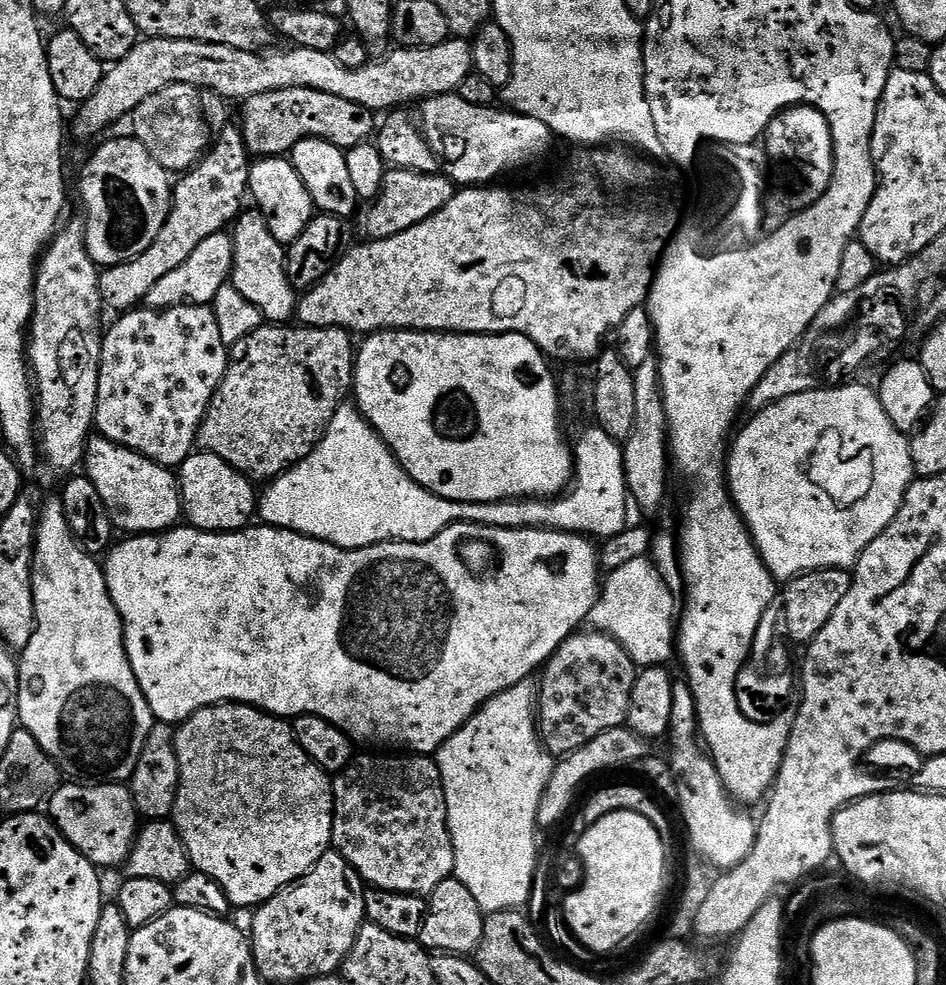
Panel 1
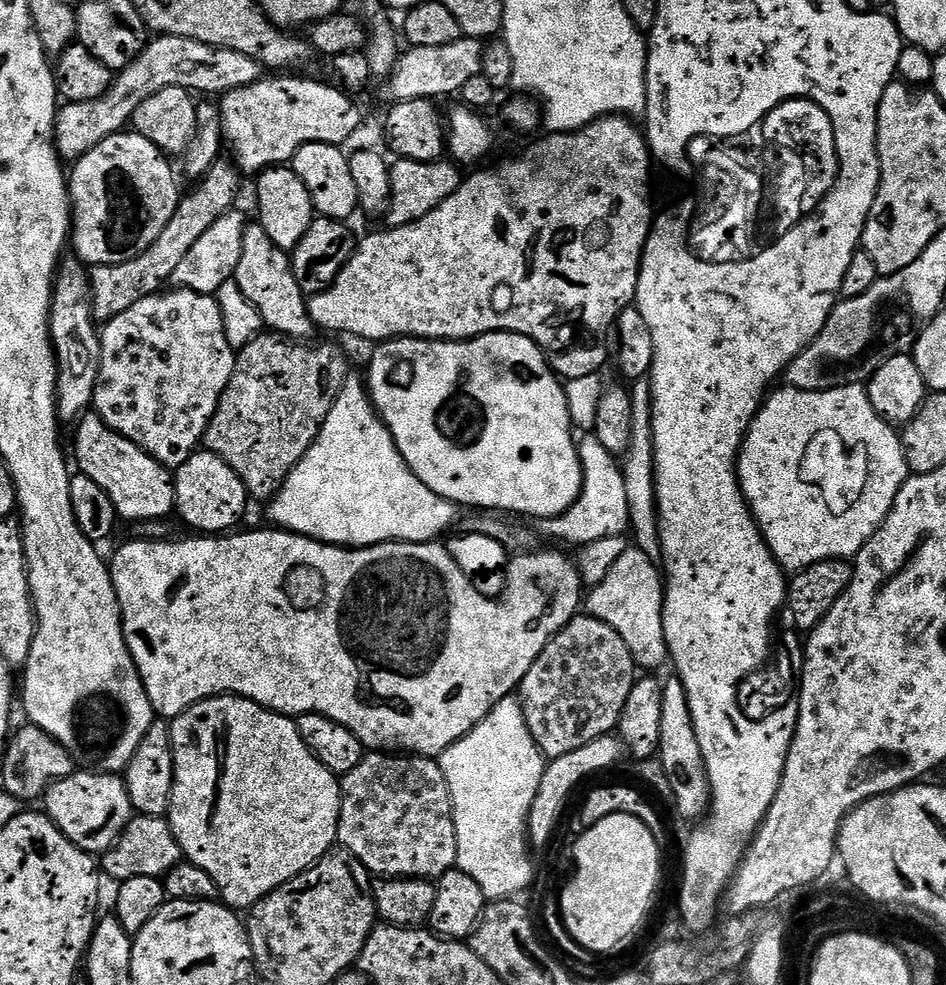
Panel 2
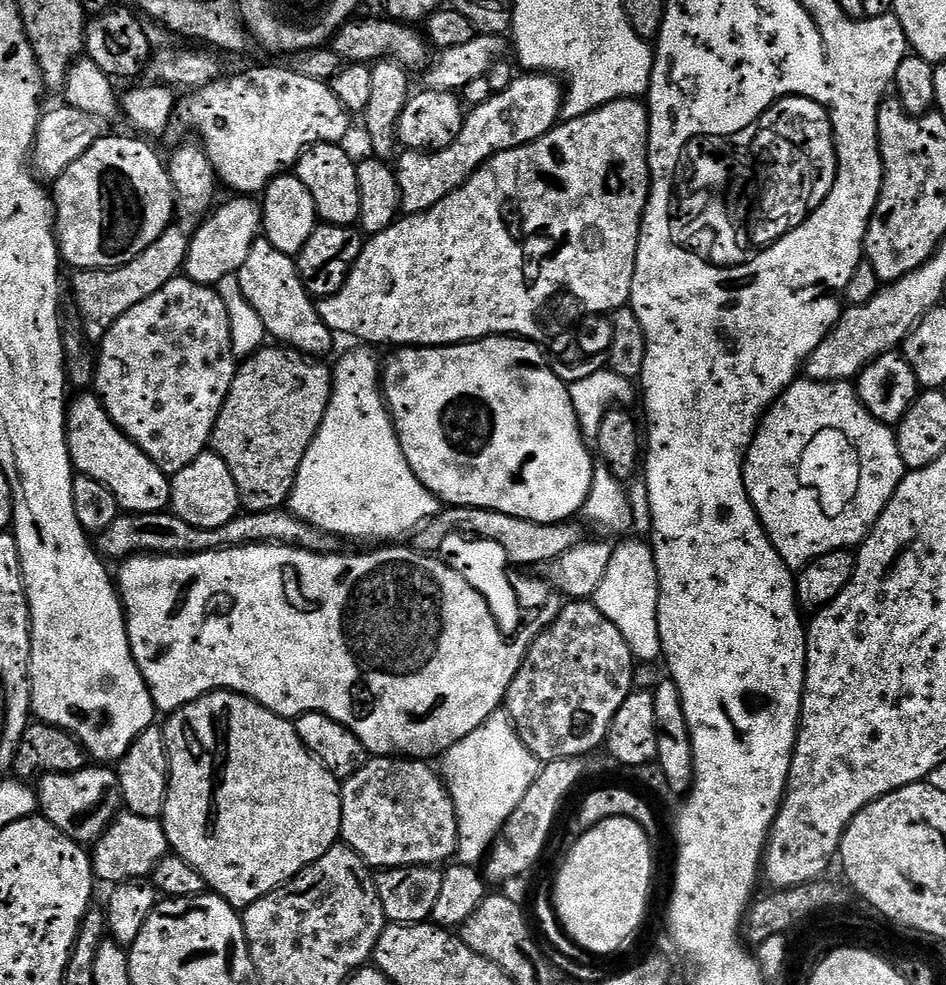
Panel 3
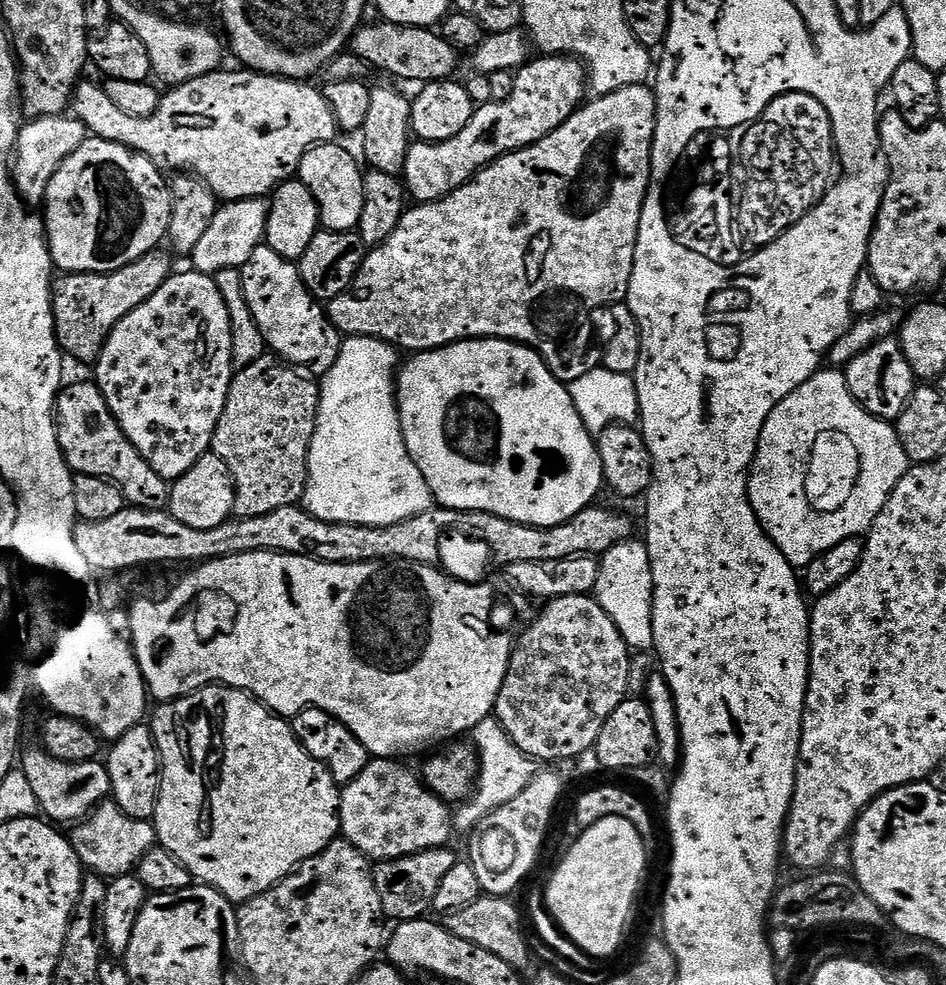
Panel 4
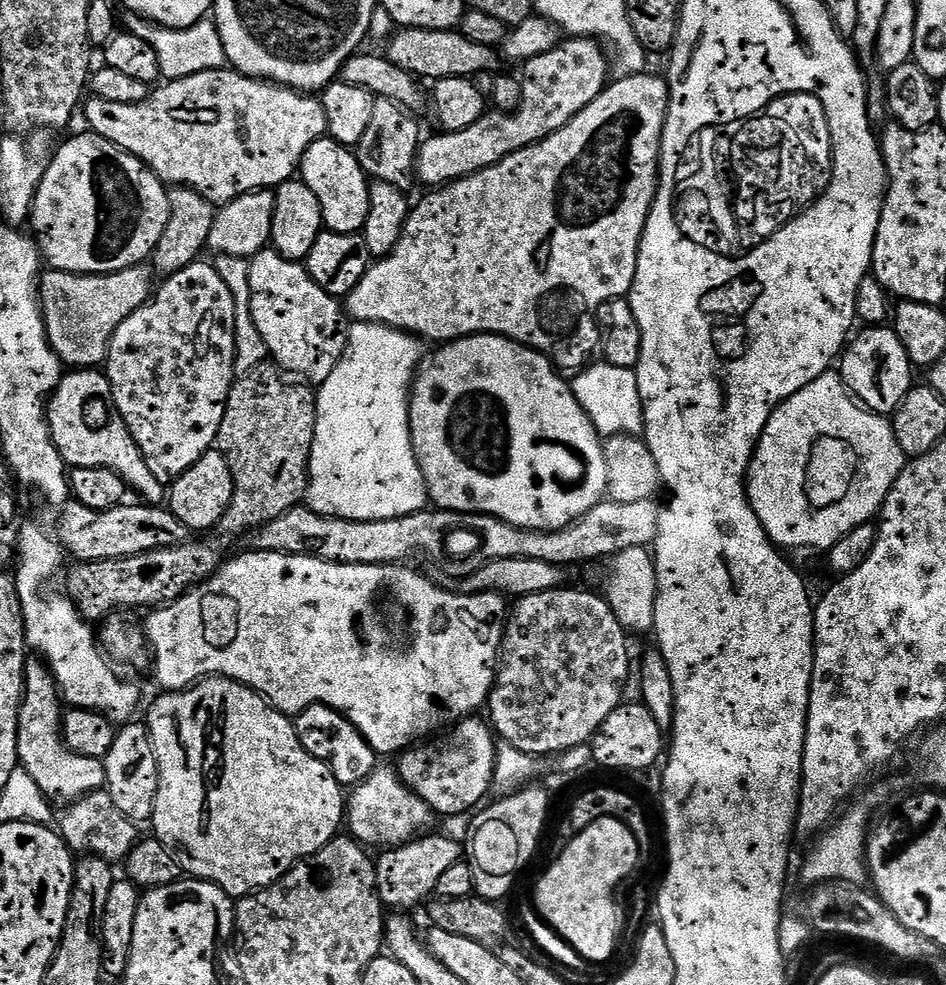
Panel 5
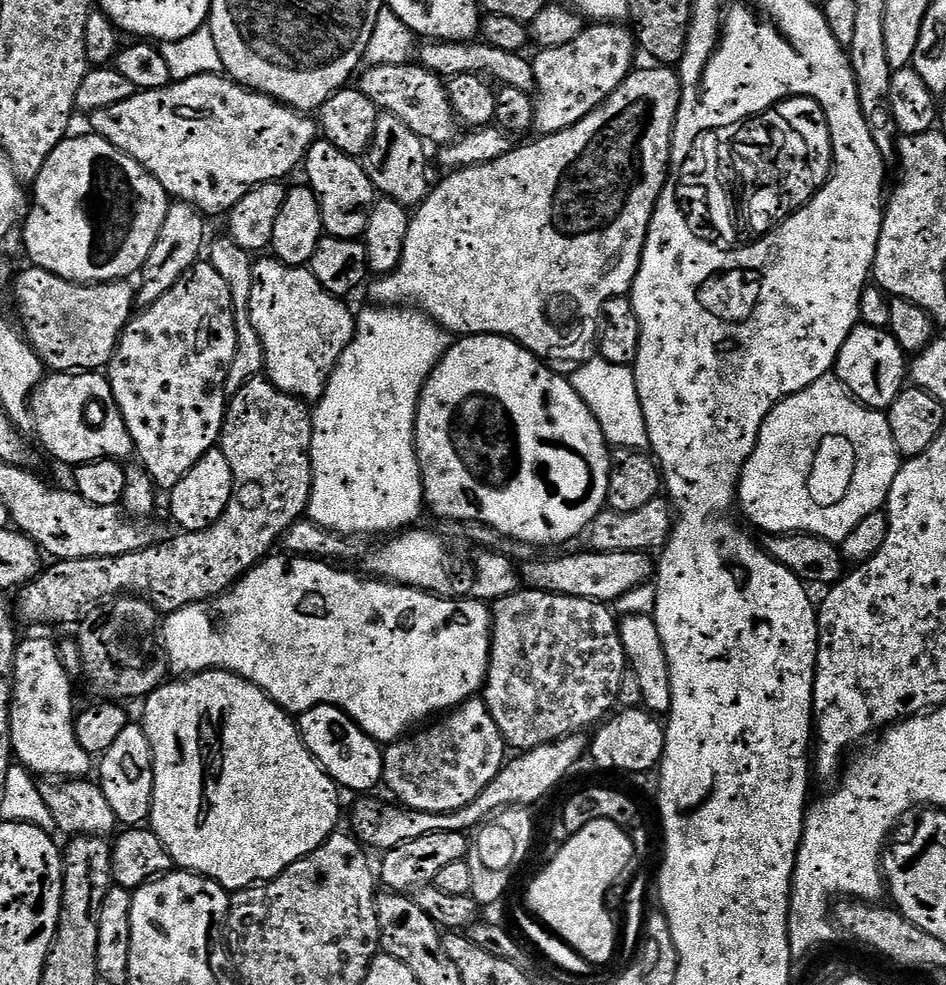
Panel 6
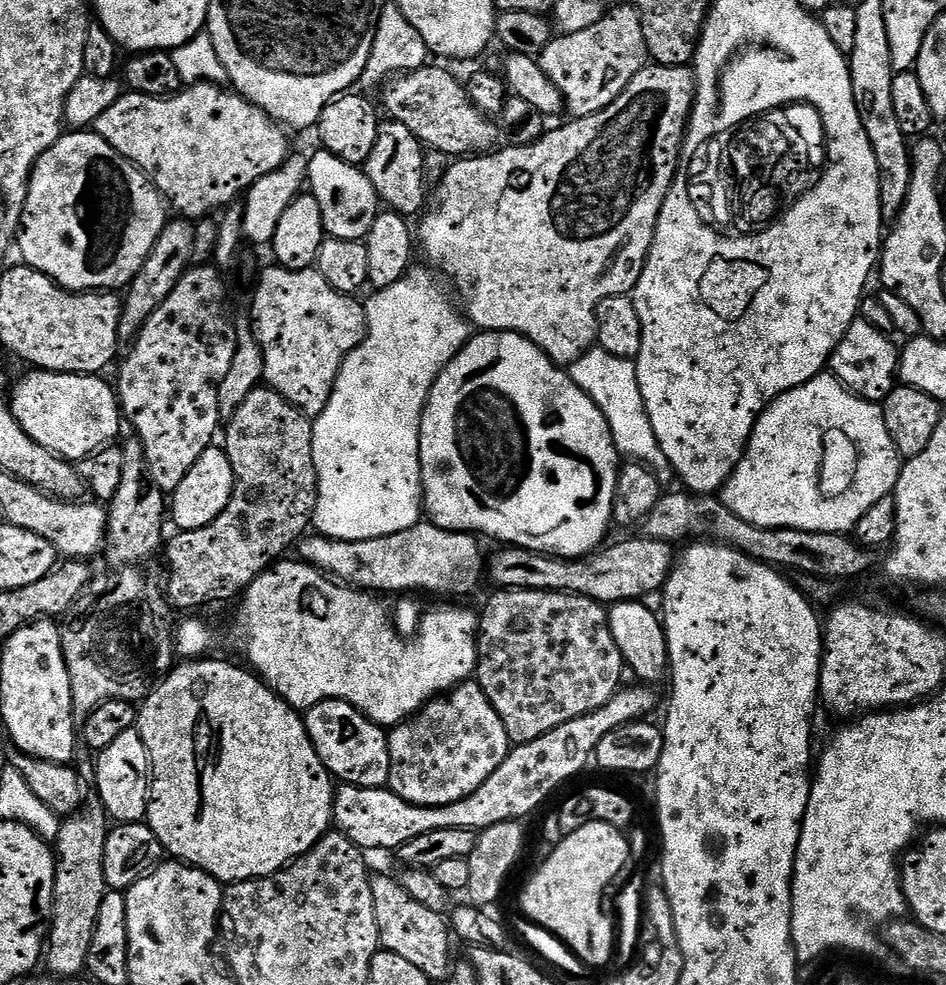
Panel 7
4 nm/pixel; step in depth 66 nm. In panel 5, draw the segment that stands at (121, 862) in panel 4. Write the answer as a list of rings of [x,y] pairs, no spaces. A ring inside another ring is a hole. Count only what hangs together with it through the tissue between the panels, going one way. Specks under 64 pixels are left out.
[[[105,789],[90,792],[74,800],[60,818],[56,826],[64,843],[78,854],[97,855],[108,863],[118,864],[126,860],[130,850],[140,839],[137,825],[124,814]]]

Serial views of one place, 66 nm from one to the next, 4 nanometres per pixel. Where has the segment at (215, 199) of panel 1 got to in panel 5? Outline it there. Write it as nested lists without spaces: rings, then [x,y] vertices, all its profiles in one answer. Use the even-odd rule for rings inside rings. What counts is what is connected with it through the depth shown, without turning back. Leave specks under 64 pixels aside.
[[[144,264],[108,272],[104,276],[41,271],[38,281],[40,312],[44,316],[48,344],[61,365],[72,370],[92,370],[103,365],[108,358],[108,347],[114,338],[114,330],[118,330],[118,326],[122,326],[130,314],[149,303],[154,292],[152,276],[153,269]]]

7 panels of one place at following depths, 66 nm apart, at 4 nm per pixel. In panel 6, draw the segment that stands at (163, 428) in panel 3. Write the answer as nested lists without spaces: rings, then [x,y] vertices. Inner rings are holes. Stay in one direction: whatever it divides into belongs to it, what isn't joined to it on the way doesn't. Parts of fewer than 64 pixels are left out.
[[[207,260],[197,261],[196,265],[191,267],[154,306],[133,315],[125,326],[110,365],[111,371],[120,372],[117,376],[113,375],[111,377],[112,393],[118,402],[118,410],[126,422],[126,430],[130,430],[135,455],[137,457],[140,455],[139,463],[151,474],[152,481],[156,483],[157,489],[170,490],[174,486],[178,486],[178,482],[190,471],[194,462],[198,462],[198,458],[202,458],[210,449],[217,447],[220,431],[224,425],[224,409],[226,407],[224,387],[226,386],[227,372],[230,370],[231,363],[234,362],[235,348],[236,328],[230,288],[223,281],[222,274],[215,270]]]

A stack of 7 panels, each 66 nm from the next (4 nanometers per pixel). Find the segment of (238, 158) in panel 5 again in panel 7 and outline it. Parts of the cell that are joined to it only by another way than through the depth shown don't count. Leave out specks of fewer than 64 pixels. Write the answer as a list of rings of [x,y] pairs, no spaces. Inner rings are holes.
[[[194,84],[185,87],[174,96],[144,96],[140,92],[129,91],[127,94],[121,94],[118,102],[114,102],[114,106],[110,106],[110,110],[106,110],[106,114],[102,114],[102,118],[96,120],[94,130],[102,139],[110,142],[110,146],[114,146],[114,150],[118,150],[118,154],[122,154],[122,158],[129,160],[160,191],[160,195],[164,197],[170,205],[171,211],[177,217],[193,222],[211,217],[213,215],[211,212],[217,211],[216,213],[219,213],[237,198],[243,197],[252,184],[258,182],[258,178],[281,168],[290,155],[290,149],[288,149],[289,133],[277,121],[271,120],[261,108],[256,108],[243,96],[219,84]]]

